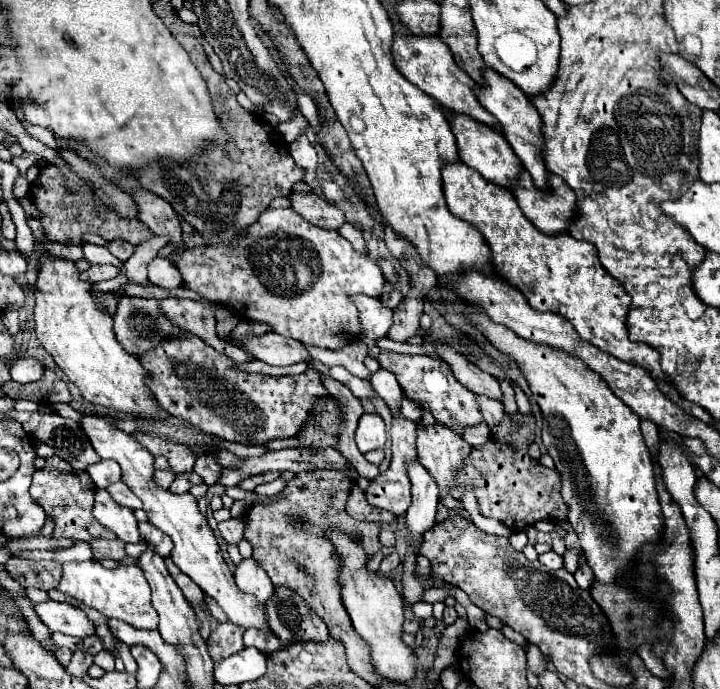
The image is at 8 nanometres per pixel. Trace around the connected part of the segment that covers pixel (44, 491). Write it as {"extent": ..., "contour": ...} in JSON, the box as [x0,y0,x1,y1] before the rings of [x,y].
{"extent":[31,456,115,542],"contour":[[[59,456],[47,458],[45,468],[33,474],[31,496],[45,508],[49,516],[53,516],[55,520],[55,530],[51,534],[53,538],[71,538],[75,542],[83,542],[83,540],[91,542],[95,538],[115,538],[115,534],[111,534],[111,530],[101,526],[91,514],[93,494],[95,494],[95,484],[91,482],[89,474],[73,470],[71,464],[63,462]]]}

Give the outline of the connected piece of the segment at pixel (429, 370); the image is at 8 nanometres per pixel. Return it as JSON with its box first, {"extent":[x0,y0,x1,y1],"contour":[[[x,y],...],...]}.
{"extent":[377,350,483,436],"contour":[[[381,350],[377,360],[379,360],[381,368],[387,368],[397,376],[397,382],[403,388],[403,394],[409,400],[413,400],[419,406],[427,406],[431,410],[433,418],[439,424],[455,430],[455,434],[463,436],[465,428],[477,426],[477,424],[483,422],[483,414],[481,414],[479,402],[477,402],[477,394],[467,390],[463,384],[459,384],[453,376],[451,368],[447,366],[447,362],[443,362],[441,358],[437,358],[437,356],[395,354],[395,352],[389,352],[389,350]]]}

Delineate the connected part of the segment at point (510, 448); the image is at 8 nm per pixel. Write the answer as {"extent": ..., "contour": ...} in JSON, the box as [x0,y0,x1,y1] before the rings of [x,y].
{"extent":[457,418,567,532],"contour":[[[507,418],[507,422],[509,422],[509,432],[507,432],[507,422],[503,422],[503,426],[499,426],[499,428],[497,428],[497,432],[489,438],[489,442],[487,442],[485,446],[473,448],[473,452],[467,456],[467,460],[463,462],[463,466],[461,466],[459,474],[457,474],[457,486],[459,486],[459,490],[463,490],[463,488],[473,490],[473,494],[475,494],[475,498],[477,498],[477,502],[479,502],[481,514],[483,514],[485,518],[495,518],[495,520],[503,522],[503,524],[505,524],[509,530],[513,530],[513,532],[527,530],[529,526],[533,526],[533,524],[535,524],[535,522],[539,522],[539,520],[561,520],[561,518],[567,518],[567,504],[563,502],[561,492],[559,492],[559,490],[561,490],[561,476],[557,474],[557,470],[549,470],[549,468],[541,466],[537,460],[533,460],[533,458],[527,454],[527,448],[529,448],[529,444],[533,442],[533,422],[525,422],[525,420],[527,420],[527,418],[519,418],[521,426],[511,426],[511,420]]]}

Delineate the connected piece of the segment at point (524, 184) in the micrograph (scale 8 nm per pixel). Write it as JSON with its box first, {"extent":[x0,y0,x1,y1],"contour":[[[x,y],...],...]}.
{"extent":[511,170,575,234],"contour":[[[527,170],[519,172],[511,192],[515,194],[523,214],[545,234],[567,232],[567,220],[575,210],[575,192],[567,188],[563,178],[549,172],[549,190],[535,188]]]}

